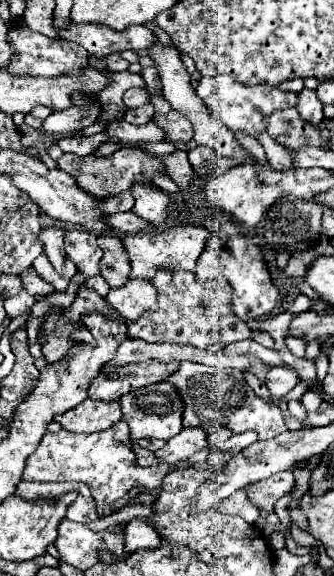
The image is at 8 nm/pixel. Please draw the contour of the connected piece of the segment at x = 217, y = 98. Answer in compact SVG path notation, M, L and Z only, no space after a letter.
M216 75L216 77L202 77L198 87L196 87L196 95L208 105L210 113L224 121L224 125L232 131L232 133L244 133L252 139L258 139L258 135L266 133L266 117L270 113L274 113L276 109L288 109L288 107L296 107L298 103L298 93L294 91L282 91L278 85L254 85L254 87L246 87L242 83L238 83L236 79L232 79L230 75Z

